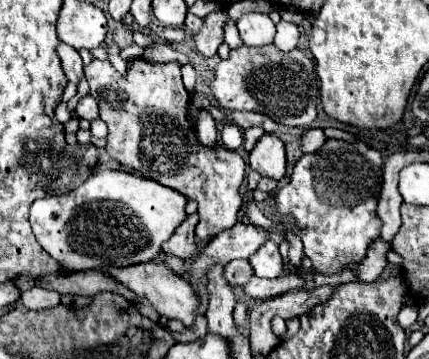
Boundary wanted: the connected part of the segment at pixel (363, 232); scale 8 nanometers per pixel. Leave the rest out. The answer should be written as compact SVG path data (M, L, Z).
M326 139L326 143L296 163L292 179L282 187L274 199L274 211L282 219L286 213L296 219L296 225L290 231L296 231L304 243L304 255L310 257L312 269L322 275L334 275L342 267L356 265L364 255L368 245L380 235L382 221L376 215L378 195L382 185L382 155L368 147L364 141L344 141L344 139Z

